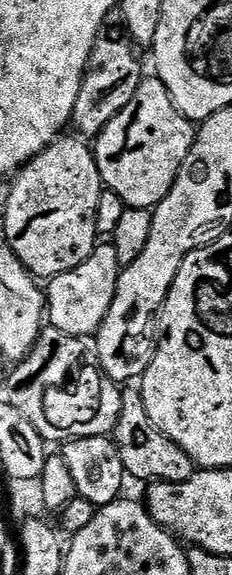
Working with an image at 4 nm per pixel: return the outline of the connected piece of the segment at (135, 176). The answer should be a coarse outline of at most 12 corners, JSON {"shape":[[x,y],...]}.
{"shape":[[141,77],[95,139],[101,183],[152,210],[196,132],[166,84]]}

